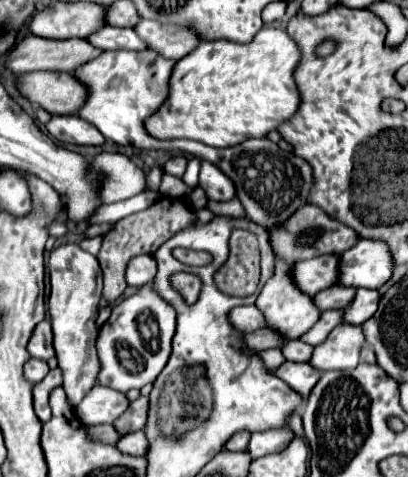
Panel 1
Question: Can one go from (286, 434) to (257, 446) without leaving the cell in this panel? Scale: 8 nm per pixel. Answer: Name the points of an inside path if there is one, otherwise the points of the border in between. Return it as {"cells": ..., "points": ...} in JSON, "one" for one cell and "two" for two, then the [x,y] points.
{"cells":"one","points":[[271,441]]}

